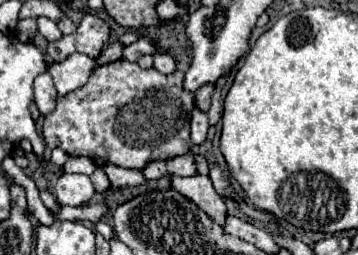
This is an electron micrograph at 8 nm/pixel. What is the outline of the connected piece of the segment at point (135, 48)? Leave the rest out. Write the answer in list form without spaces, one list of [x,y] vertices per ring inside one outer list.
[[[140,38],[136,42],[132,42],[130,46],[124,48],[124,60],[130,60],[130,62],[136,62],[140,56],[144,54],[154,54],[156,52],[156,46],[152,44],[150,38]]]

